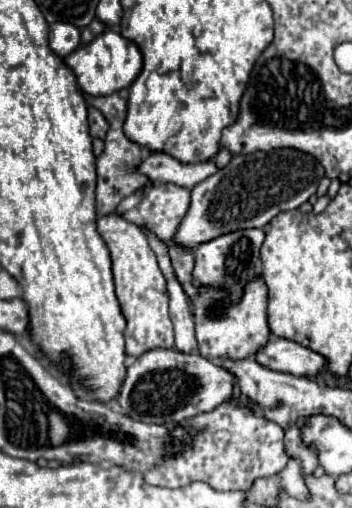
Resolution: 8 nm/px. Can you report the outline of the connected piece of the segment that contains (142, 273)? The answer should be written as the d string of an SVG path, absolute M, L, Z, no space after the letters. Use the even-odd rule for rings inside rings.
M117 213L99 217L97 229L111 251L115 293L117 293L121 311L127 319L127 329L125 329L127 355L137 357L143 351L149 351L155 347L173 347L175 337L173 337L173 323L169 319L167 287L155 255L151 255L151 247L147 247L147 237L143 235L143 231L139 231L137 225L129 223Z

